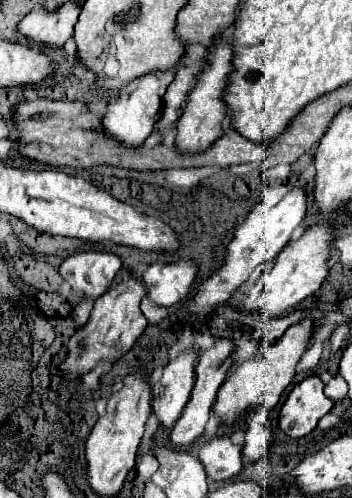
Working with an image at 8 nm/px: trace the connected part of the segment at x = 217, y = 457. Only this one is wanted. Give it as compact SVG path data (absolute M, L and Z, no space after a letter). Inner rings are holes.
M229 436L213 438L199 450L199 460L205 466L205 472L211 480L223 482L233 478L243 462L241 462L241 446L235 446Z

